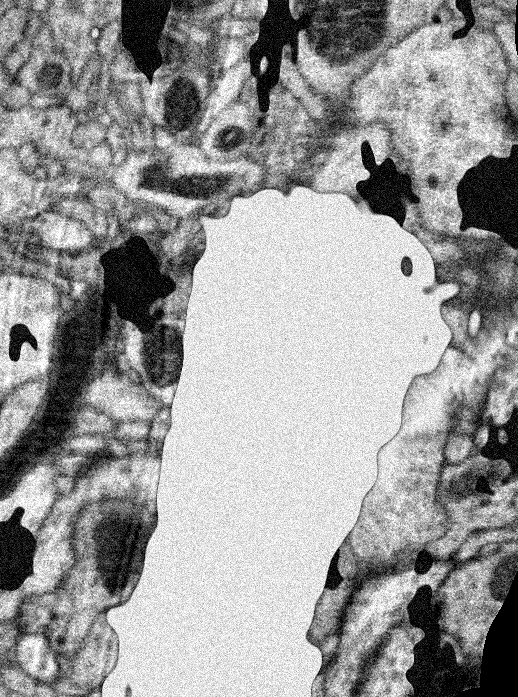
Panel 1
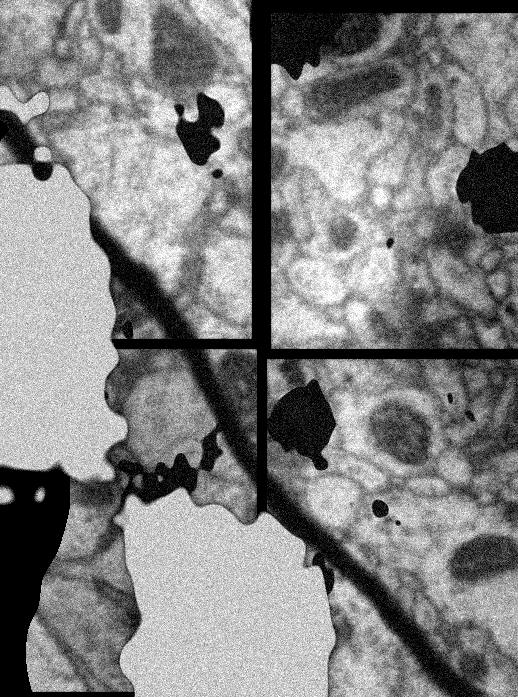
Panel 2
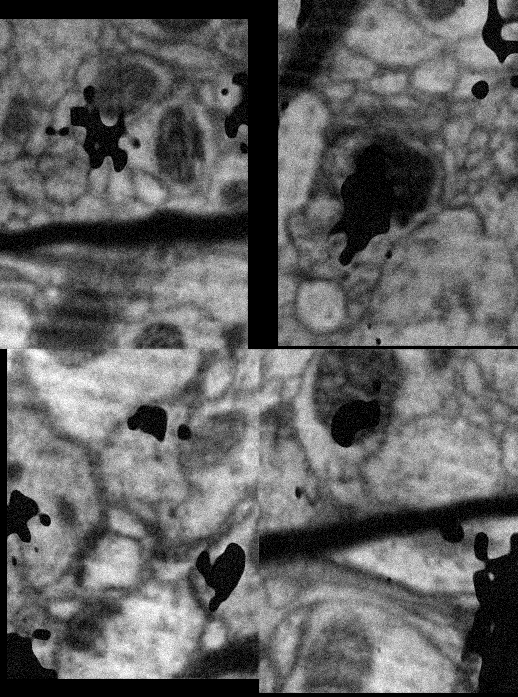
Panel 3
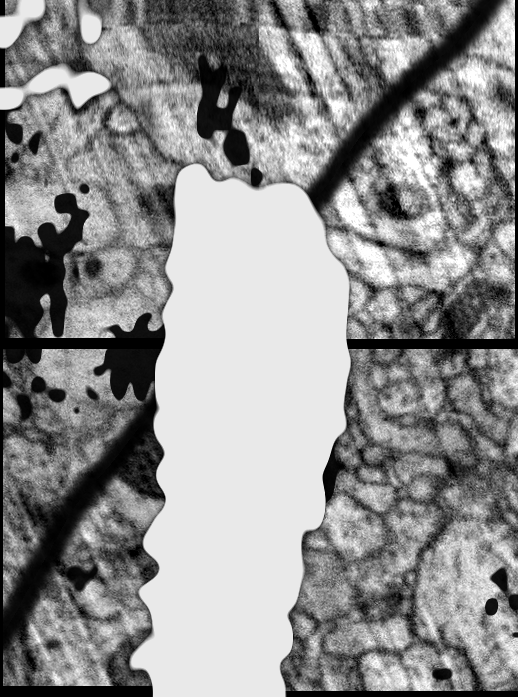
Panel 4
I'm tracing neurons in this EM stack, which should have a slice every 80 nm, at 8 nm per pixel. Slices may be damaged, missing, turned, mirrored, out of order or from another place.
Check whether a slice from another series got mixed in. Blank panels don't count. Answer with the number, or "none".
4

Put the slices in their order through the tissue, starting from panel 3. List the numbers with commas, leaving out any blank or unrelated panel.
3, 1, 2

